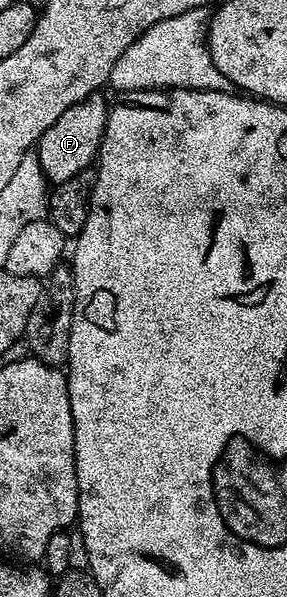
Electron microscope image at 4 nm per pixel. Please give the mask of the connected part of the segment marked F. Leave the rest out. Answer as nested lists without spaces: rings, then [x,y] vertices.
[[[101,93],[89,94],[84,100],[72,104],[72,108],[65,110],[60,120],[56,120],[52,128],[48,128],[48,132],[39,136],[36,153],[47,183],[57,184],[72,180],[76,172],[91,169],[92,163],[98,157],[98,145],[102,143],[106,127],[108,102],[102,97]]]

